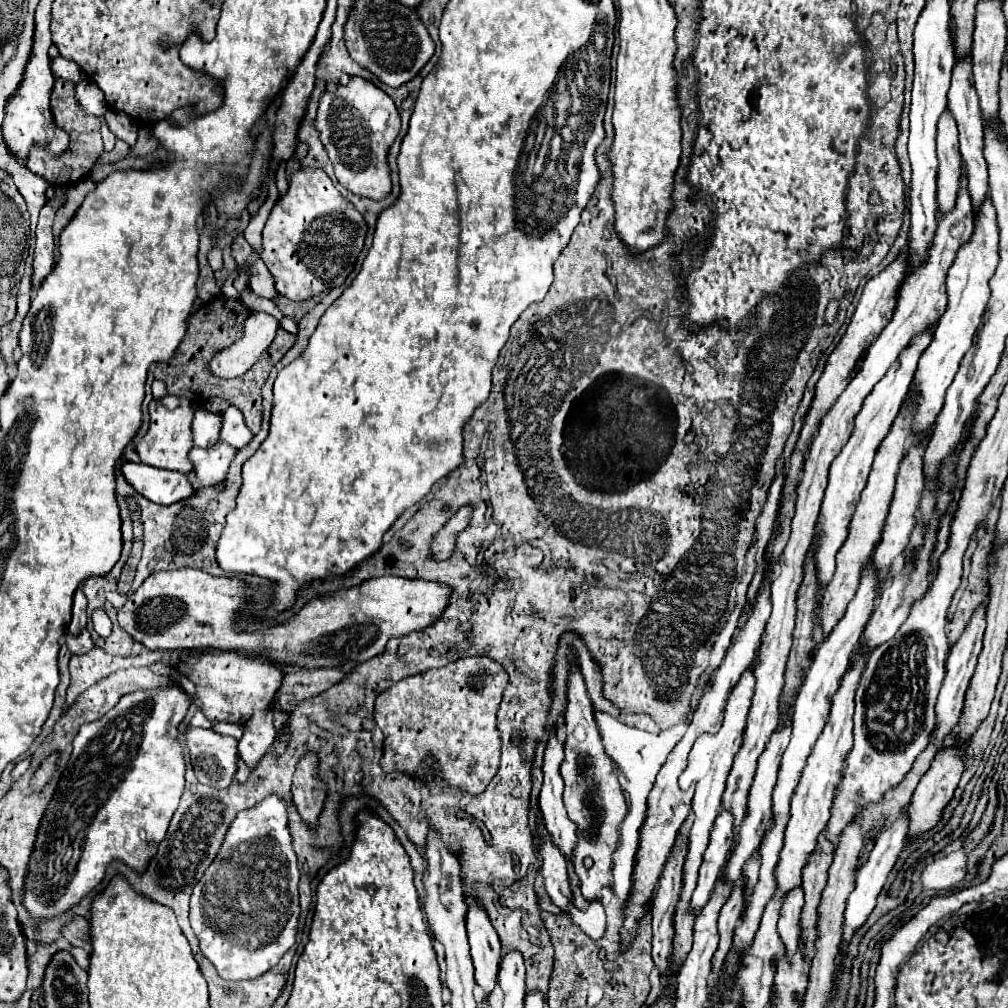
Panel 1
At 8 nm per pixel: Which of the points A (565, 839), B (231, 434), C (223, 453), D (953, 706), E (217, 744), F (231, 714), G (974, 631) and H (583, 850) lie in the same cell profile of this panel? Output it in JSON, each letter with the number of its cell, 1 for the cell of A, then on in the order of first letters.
{"A":1,"B":2,"C":3,"D":4,"E":5,"F":6,"G":4,"H":7}

